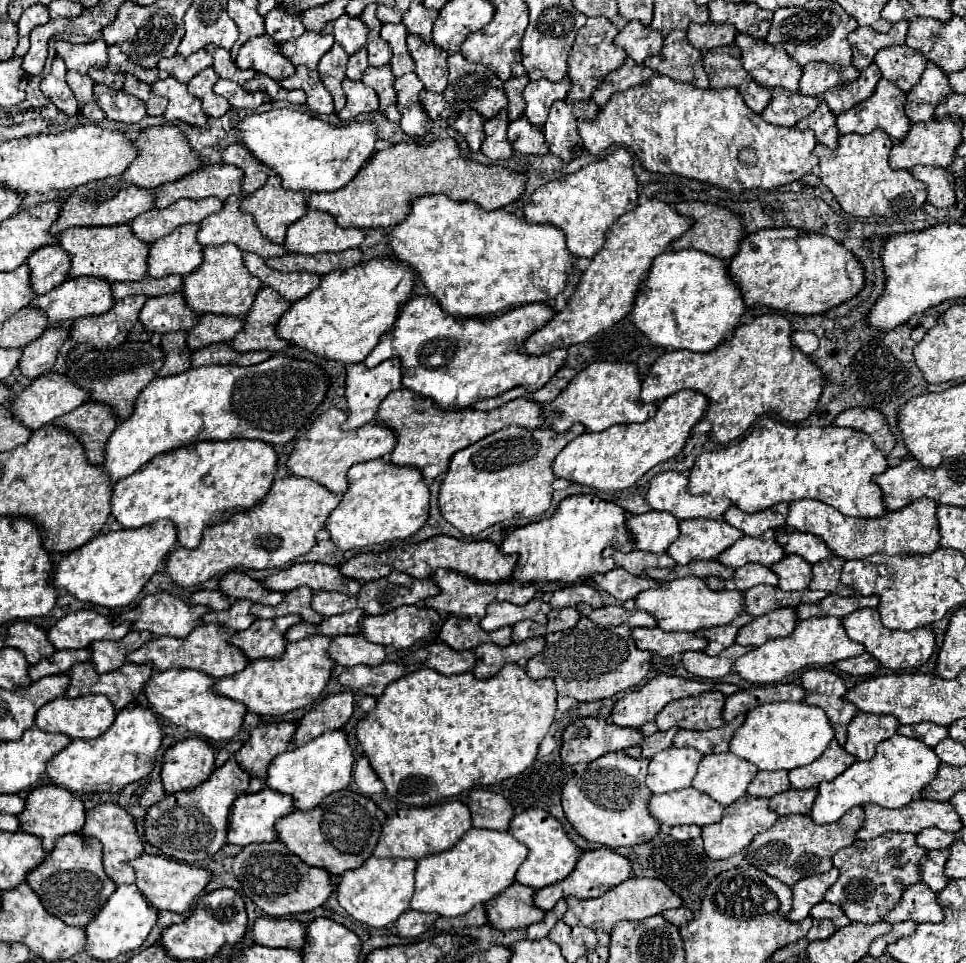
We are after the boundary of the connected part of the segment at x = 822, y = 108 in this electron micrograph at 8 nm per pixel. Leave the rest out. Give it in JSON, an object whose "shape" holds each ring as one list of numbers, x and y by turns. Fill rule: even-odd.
{"shape":[[822,100,820,106,806,118,796,124,800,130,814,130,820,144,828,146,830,150,838,148,838,128,836,128,836,116,830,112,828,104]]}

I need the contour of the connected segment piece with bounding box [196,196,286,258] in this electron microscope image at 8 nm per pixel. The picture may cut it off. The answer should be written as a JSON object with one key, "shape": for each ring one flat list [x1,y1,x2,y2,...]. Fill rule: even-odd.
{"shape":[[230,196,228,200,224,200,224,206,220,212,200,222,196,240,202,246,208,246,208,244,218,246,218,244,230,242,230,244,236,244,240,250,254,252,262,258,284,254,286,248,266,240,258,232,258,228,254,228,254,222,250,220,250,216,238,210,238,204,240,204,238,196]]}

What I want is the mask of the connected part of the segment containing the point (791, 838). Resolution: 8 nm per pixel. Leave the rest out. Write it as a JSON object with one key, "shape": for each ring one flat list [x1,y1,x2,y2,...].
{"shape":[[854,806,848,810,838,822,818,826,810,816,804,814,788,814,776,820,772,828,760,832,748,848,748,862,766,874,782,880,788,886,794,886,798,880,810,874,822,874,832,868,832,856,840,850,850,846,856,840,856,832,864,824,864,808]]}

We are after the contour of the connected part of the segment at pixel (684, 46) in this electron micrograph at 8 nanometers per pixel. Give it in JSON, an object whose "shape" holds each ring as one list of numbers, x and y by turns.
{"shape":[[684,30,670,32,670,36,664,38,664,46,660,54,646,58,644,64,650,70,658,74,666,74,676,82,688,82,702,90,708,88,708,76,702,66,702,52,696,50,686,40]]}

